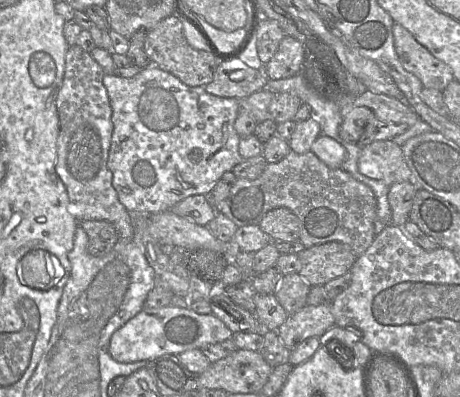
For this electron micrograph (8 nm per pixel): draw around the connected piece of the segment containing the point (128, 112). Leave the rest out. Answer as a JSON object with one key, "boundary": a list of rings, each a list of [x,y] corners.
{"boundary":[[[150,64],[131,78],[105,74],[103,84],[112,108],[113,132],[107,160],[119,202],[130,214],[155,214],[171,209],[184,198],[206,195],[227,171],[240,163],[240,136],[235,130],[239,112],[236,98],[209,94],[205,86],[191,87]]]}

